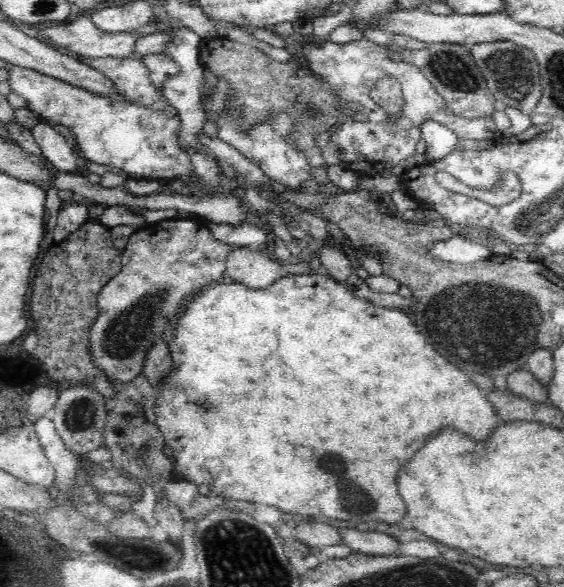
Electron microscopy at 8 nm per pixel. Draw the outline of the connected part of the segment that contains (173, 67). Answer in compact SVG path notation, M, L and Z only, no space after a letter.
M148 53L140 59L147 70L147 80L157 92L161 92L174 76L182 74L182 65L168 53Z

